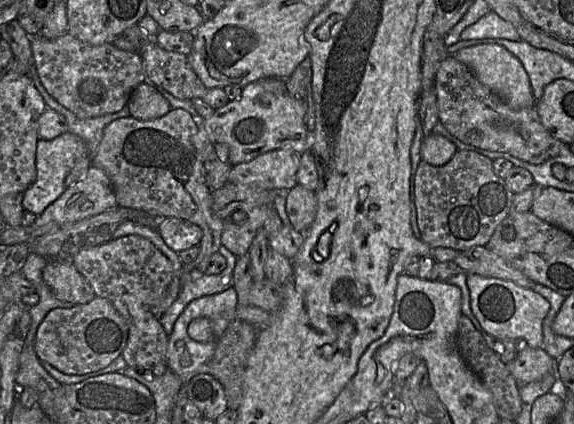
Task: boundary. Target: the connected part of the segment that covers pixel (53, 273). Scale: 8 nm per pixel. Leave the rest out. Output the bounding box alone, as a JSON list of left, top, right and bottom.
[42,258,97,305]

